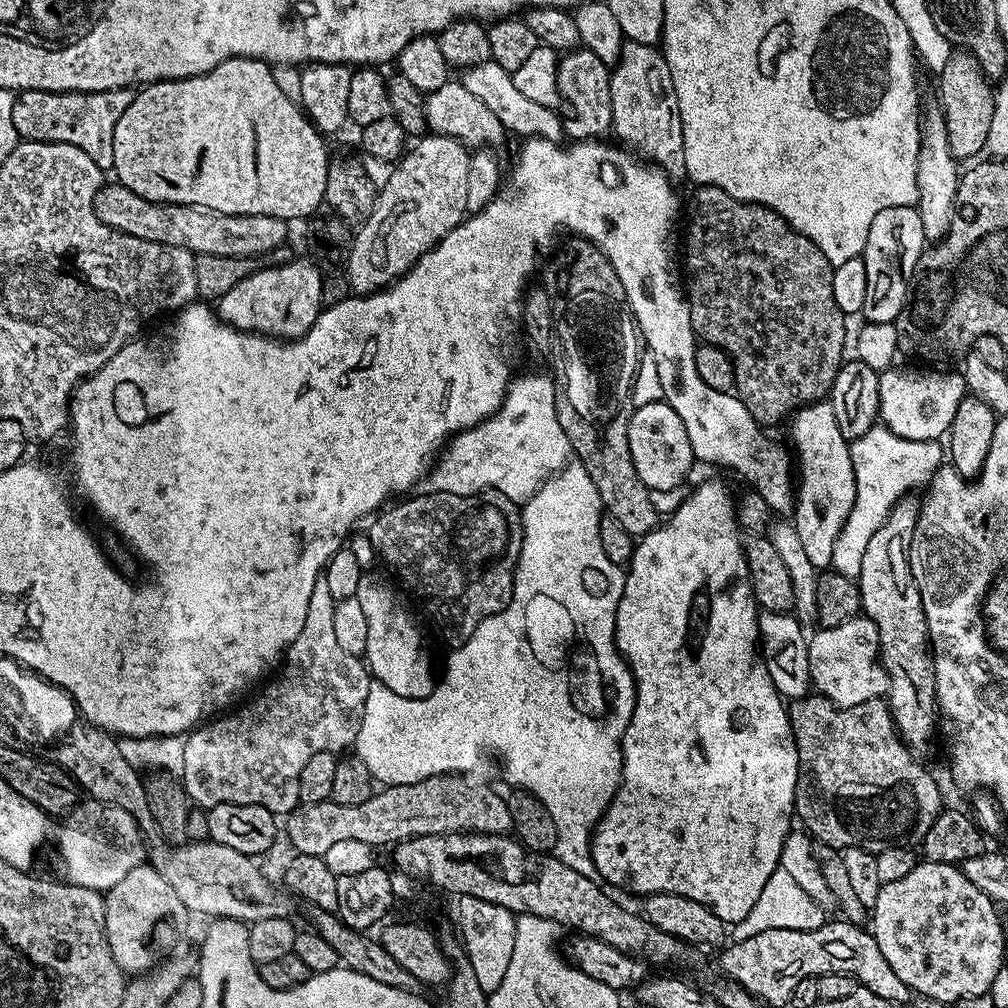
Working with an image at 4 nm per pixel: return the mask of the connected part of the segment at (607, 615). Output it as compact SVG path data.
M569 462L552 477L522 508L522 550L516 563L516 577L514 578L514 590L506 610L494 614L481 622L474 634L470 634L472 639L472 668L452 668L452 664L444 664L441 680L435 683L431 694L422 699L402 698L394 694L384 684L379 682L369 683L366 694L366 706L360 719L360 729L356 735L354 745L355 755L370 770L373 781L381 785L406 784L412 785L414 782L425 781L426 778L445 776L449 774L476 774L484 767L488 758L488 752L493 752L500 759L500 768L504 771L504 776L513 785L513 789L528 792L554 818L554 826L558 830L554 855L561 860L570 870L576 870L583 876L595 877L596 867L592 861L592 834L596 824L600 821L608 804L615 798L616 792L620 788L620 778L624 774L624 735L626 726L632 720L632 711L636 705L636 683L632 677L632 671L628 669L628 664L624 657L616 648L616 611L618 602L622 598L624 589L625 569L619 564L610 562L602 550L602 538L600 537L600 518L602 515L602 505L598 498L598 490L594 482L590 482L590 474L586 474L583 464L579 462Z

